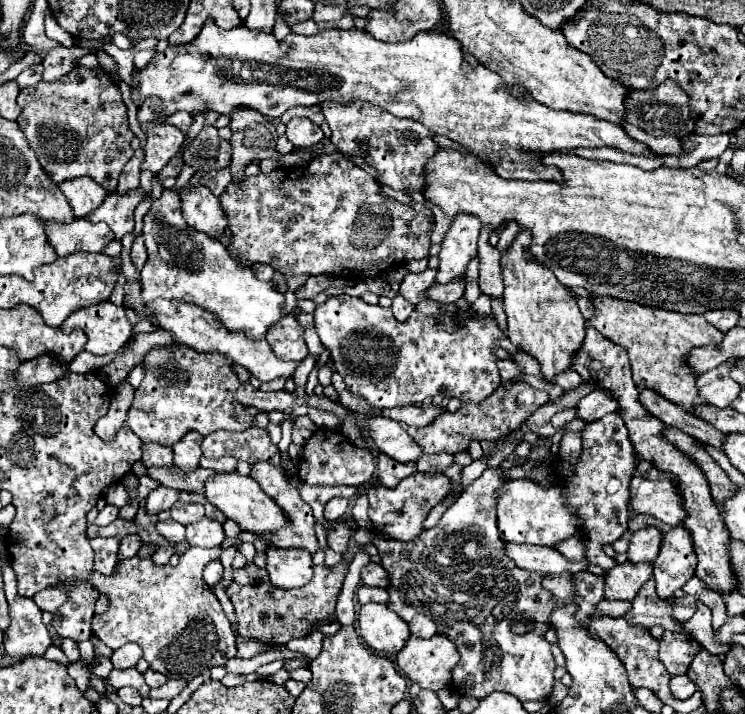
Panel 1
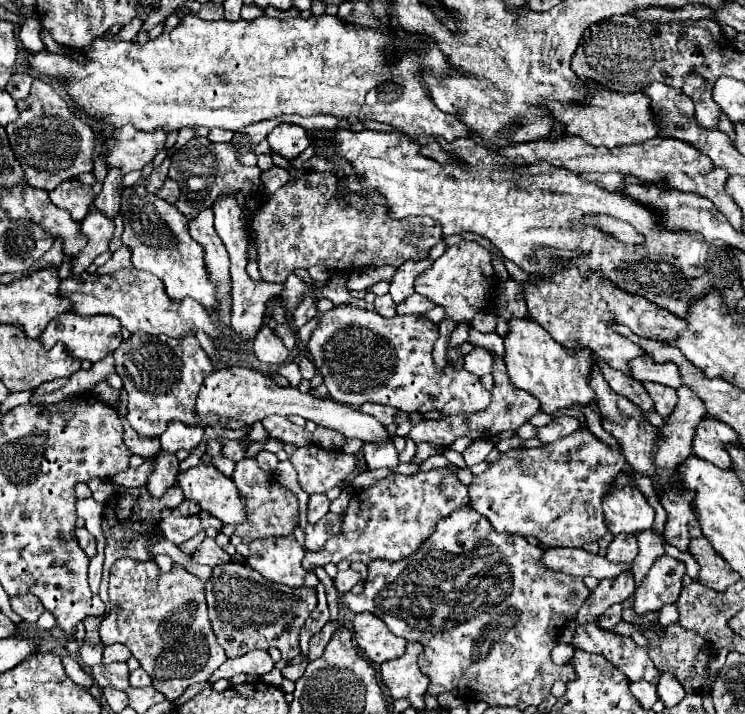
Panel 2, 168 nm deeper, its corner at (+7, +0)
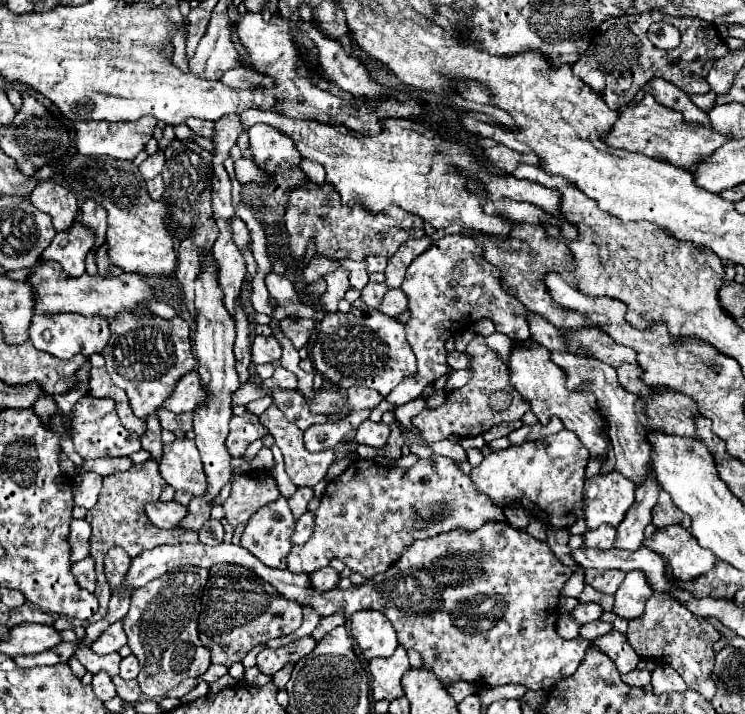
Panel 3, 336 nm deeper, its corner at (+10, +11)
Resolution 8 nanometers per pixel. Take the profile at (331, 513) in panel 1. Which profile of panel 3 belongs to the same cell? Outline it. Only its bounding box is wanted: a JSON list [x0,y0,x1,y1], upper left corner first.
[288,487,314,519]

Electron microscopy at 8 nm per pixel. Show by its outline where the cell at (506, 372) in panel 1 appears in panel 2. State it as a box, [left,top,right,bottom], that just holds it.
[465,348,491,376]

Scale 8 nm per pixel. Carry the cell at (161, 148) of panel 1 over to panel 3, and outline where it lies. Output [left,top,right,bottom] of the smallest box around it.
[76,117,156,159]

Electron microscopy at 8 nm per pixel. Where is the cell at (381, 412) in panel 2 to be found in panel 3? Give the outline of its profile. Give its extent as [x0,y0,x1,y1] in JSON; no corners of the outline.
[346,387,384,409]

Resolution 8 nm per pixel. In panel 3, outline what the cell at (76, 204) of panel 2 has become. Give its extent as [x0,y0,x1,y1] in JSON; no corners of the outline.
[32,179,78,231]

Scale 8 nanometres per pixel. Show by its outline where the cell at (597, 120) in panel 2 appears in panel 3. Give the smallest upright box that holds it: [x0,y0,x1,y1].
[602,93,728,169]

